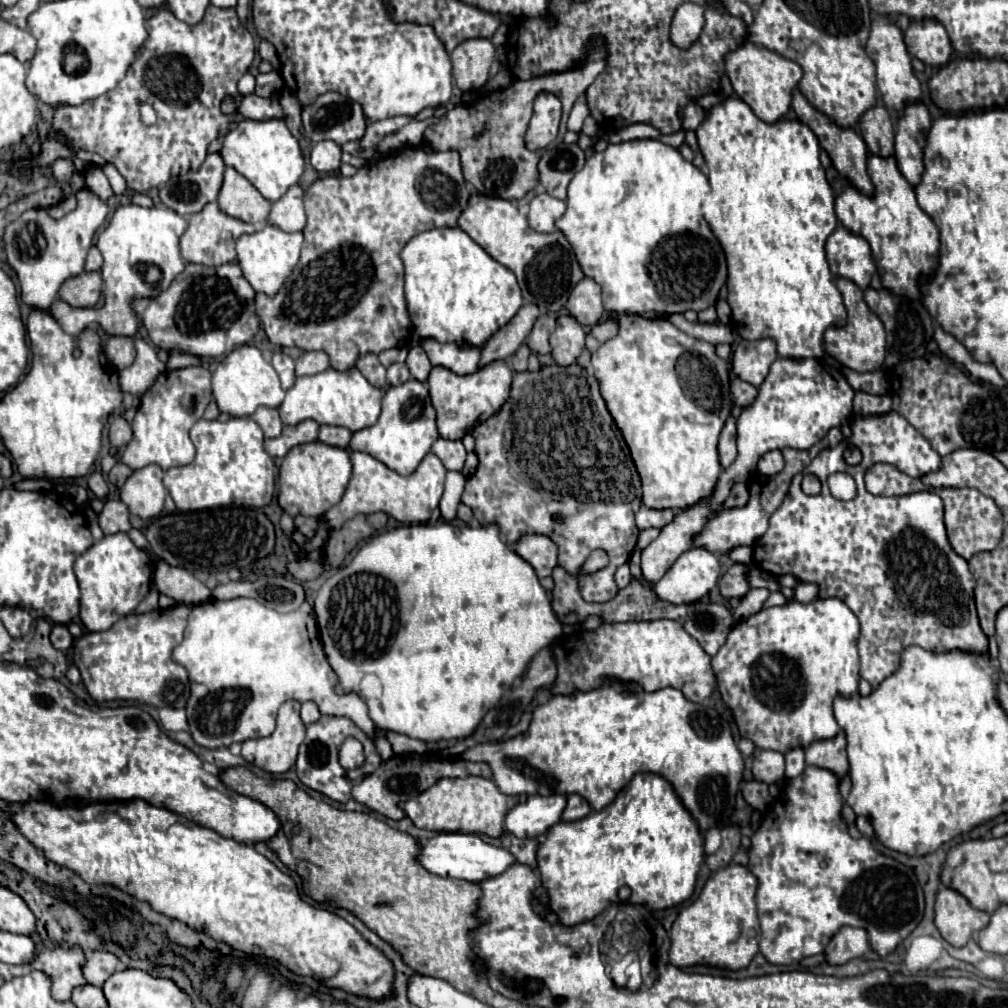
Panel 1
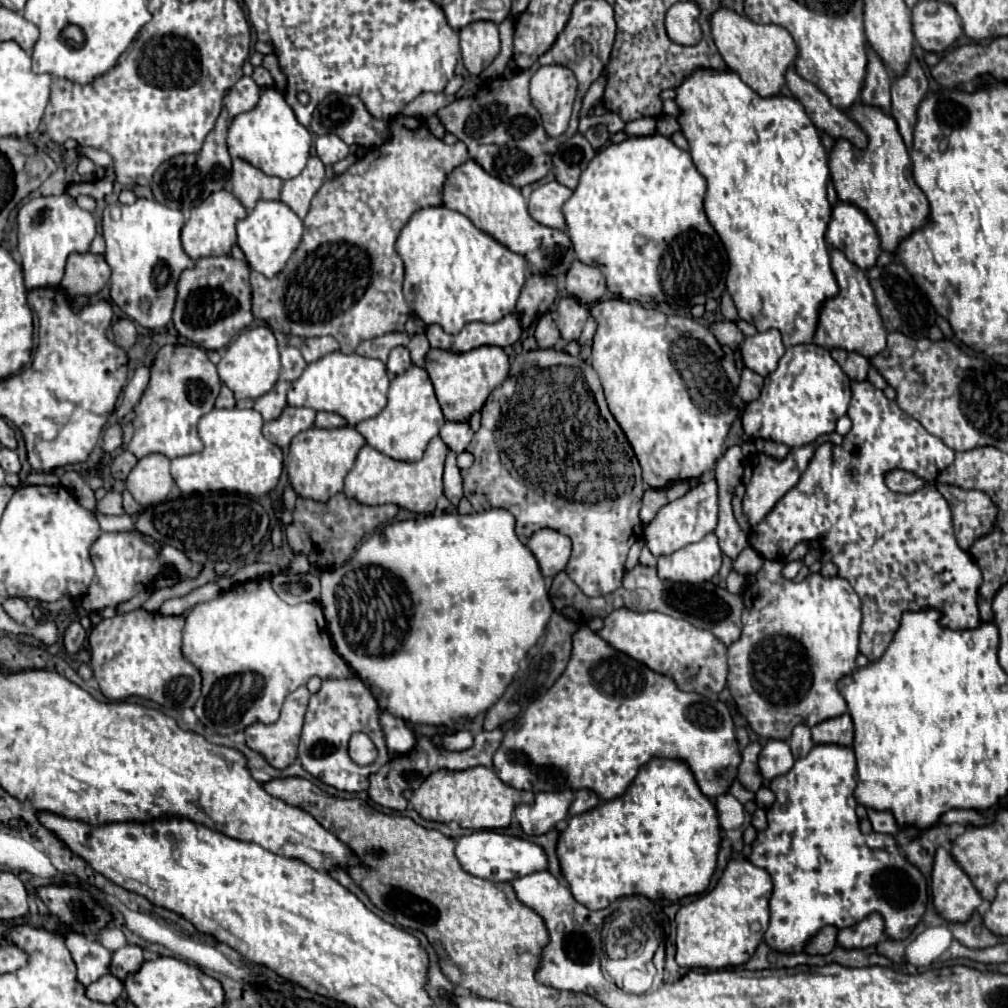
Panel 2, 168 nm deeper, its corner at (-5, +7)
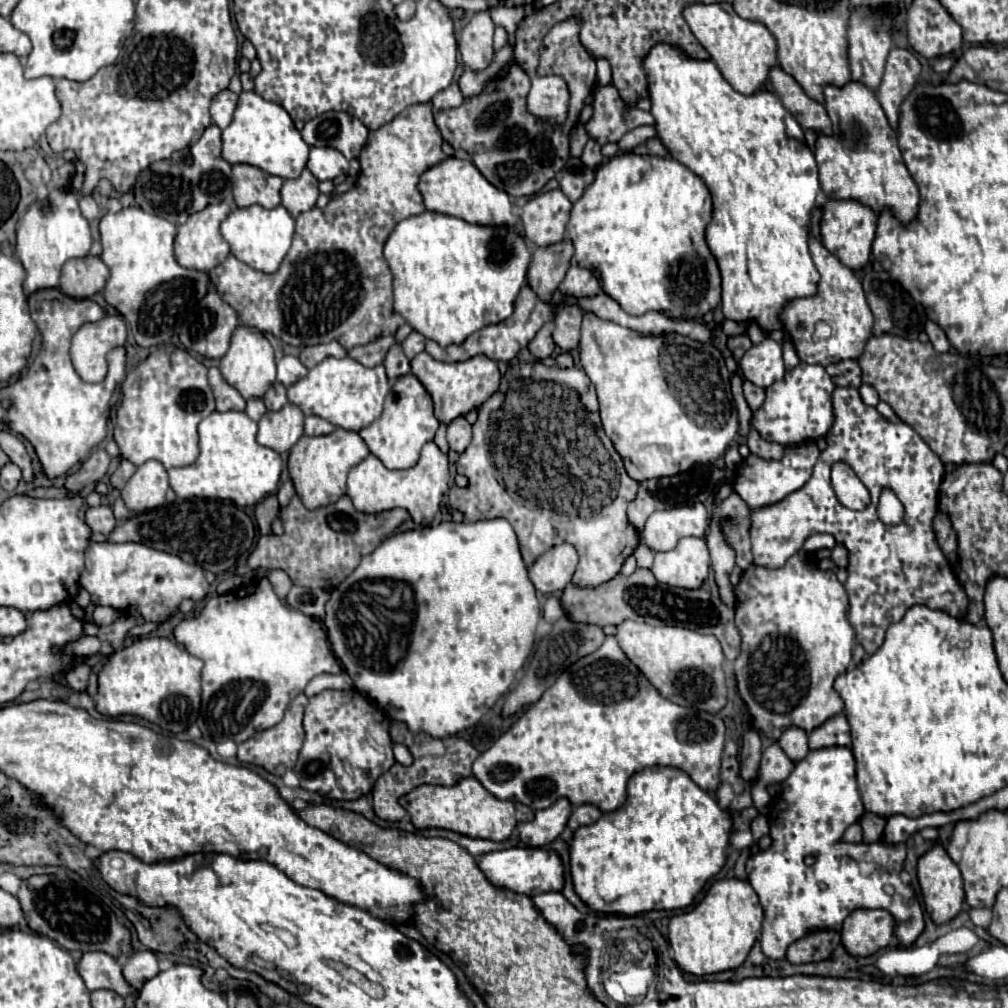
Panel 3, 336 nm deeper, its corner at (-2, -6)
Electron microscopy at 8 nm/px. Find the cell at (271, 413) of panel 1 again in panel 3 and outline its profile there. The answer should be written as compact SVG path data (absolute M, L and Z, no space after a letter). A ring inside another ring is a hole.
M274 382L272 388L270 388L270 390L266 392L266 396L264 396L266 408L272 410L272 412L276 412L276 410L280 410L286 402L288 402L288 400L286 400L286 388L284 388L280 382Z

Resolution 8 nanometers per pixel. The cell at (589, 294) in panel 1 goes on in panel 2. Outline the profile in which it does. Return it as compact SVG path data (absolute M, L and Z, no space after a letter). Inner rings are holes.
M573 261L569 271L567 271L567 281L565 289L571 297L577 297L581 303L597 303L607 295L605 287L605 277L597 267L585 265L581 261Z

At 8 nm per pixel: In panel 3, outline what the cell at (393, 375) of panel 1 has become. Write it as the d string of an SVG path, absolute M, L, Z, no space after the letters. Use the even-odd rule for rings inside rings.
M396 344L390 348L390 352L386 354L386 360L384 360L384 368L386 368L386 376L390 380L396 380L404 374L410 374L410 360L402 352L402 346Z

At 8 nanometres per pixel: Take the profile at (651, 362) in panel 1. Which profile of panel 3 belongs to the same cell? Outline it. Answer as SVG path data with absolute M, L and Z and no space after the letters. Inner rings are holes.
M586 312L582 320L580 362L596 386L604 432L614 442L618 454L622 454L626 472L636 482L682 474L682 470L690 470L694 464L714 462L718 456L724 456L738 434L740 426L730 392L730 372L712 344L702 344L680 334L638 336L630 328Z

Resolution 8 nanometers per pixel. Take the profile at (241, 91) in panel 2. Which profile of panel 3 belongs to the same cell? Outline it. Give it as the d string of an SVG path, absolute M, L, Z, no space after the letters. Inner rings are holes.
M222 90L210 104L210 114L212 114L212 122L216 126L220 126L222 130L232 122L234 110L238 106L238 94L230 92L230 90Z

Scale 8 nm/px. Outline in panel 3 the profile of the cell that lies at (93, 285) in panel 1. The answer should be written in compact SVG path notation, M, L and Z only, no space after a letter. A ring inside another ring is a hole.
M84 256L62 266L60 290L70 298L90 298L106 286L110 272L100 258Z

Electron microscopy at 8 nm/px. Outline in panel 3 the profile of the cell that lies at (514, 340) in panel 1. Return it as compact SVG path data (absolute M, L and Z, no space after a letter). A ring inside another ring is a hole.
M562 240L558 244L534 250L526 280L528 286L538 294L538 298L542 298L542 302L552 300L552 294L556 292L562 278L566 276L566 270L570 268L572 254L574 248L570 240Z

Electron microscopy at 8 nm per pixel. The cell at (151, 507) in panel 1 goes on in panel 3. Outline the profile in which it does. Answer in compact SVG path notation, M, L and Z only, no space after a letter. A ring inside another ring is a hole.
M148 460L138 466L134 476L126 482L122 490L122 500L132 512L146 512L160 508L166 502L166 490L166 468L158 460Z

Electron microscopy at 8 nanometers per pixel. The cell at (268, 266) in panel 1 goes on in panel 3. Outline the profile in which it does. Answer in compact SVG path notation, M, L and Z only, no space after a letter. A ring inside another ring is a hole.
M258 204L250 208L238 208L234 210L220 226L220 232L224 240L230 244L232 254L240 260L246 262L250 268L264 272L264 274L274 274L284 260L284 256L290 250L292 234L294 234L294 220L286 212L284 206L276 206L272 210L262 208Z

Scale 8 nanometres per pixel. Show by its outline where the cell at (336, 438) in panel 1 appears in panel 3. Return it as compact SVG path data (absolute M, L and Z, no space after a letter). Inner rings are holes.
M308 416L304 422L304 432L306 436L322 436L322 434L332 434L334 426L318 416Z

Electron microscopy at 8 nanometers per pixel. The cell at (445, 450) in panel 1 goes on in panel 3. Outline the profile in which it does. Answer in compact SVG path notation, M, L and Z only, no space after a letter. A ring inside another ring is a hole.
M456 418L454 422L448 424L446 440L450 450L462 454L462 450L466 450L466 446L470 444L470 438L472 438L472 426L466 422L466 418Z

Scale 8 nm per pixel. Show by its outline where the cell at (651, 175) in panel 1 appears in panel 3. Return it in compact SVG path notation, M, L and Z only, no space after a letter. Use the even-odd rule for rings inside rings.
M622 152L596 168L594 182L570 210L566 236L574 244L574 260L578 266L596 270L602 280L602 290L628 314L642 316L648 310L658 310L670 318L694 320L720 304L720 270L704 240L710 218L710 192L686 166L674 158Z

